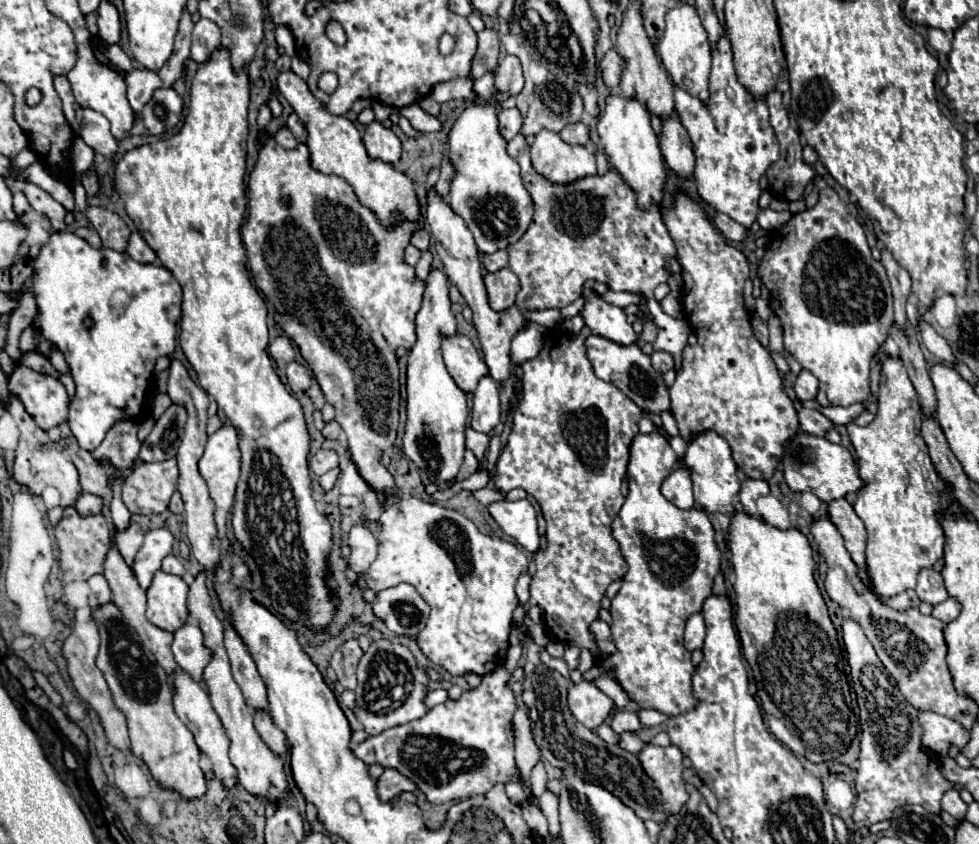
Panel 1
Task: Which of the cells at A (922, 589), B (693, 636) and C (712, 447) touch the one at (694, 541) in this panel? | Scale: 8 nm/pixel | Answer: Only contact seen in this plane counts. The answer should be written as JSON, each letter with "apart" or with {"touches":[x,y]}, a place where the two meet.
{"A":"apart","B":{"touches":[684,631]},"C":{"touches":[701,509]}}

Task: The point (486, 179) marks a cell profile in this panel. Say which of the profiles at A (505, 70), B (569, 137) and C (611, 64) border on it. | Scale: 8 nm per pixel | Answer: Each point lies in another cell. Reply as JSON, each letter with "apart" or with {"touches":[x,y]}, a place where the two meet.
{"A":{"touches":[494,85]},"B":"apart","C":"apart"}

